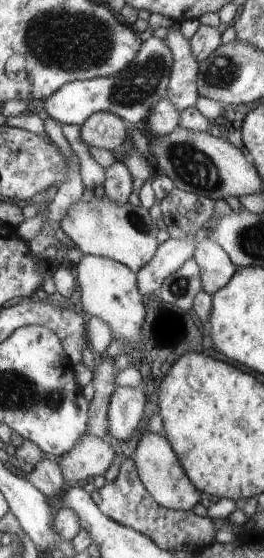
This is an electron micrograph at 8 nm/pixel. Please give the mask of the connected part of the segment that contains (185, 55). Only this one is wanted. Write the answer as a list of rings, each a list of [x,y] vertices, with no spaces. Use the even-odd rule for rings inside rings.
[[[173,24],[168,29],[165,44],[172,52],[174,63],[168,86],[168,99],[180,111],[196,107],[200,98],[199,70],[200,62],[193,55],[191,41],[186,38],[181,29],[181,24]]]

